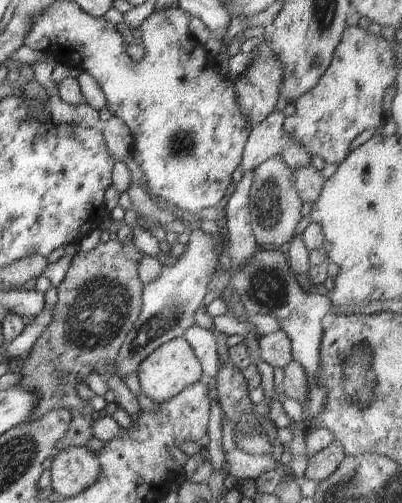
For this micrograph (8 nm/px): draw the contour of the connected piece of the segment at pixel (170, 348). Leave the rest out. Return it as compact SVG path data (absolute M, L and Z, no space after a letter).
M183 337L170 340L170 342L166 342L163 346L160 346L158 350L154 350L138 366L136 376L138 376L138 380L140 381L142 393L159 405L164 404L166 400L174 398L174 396L178 396L184 388L205 380L200 362L196 358L196 354L194 354L194 350L192 350L190 344Z

